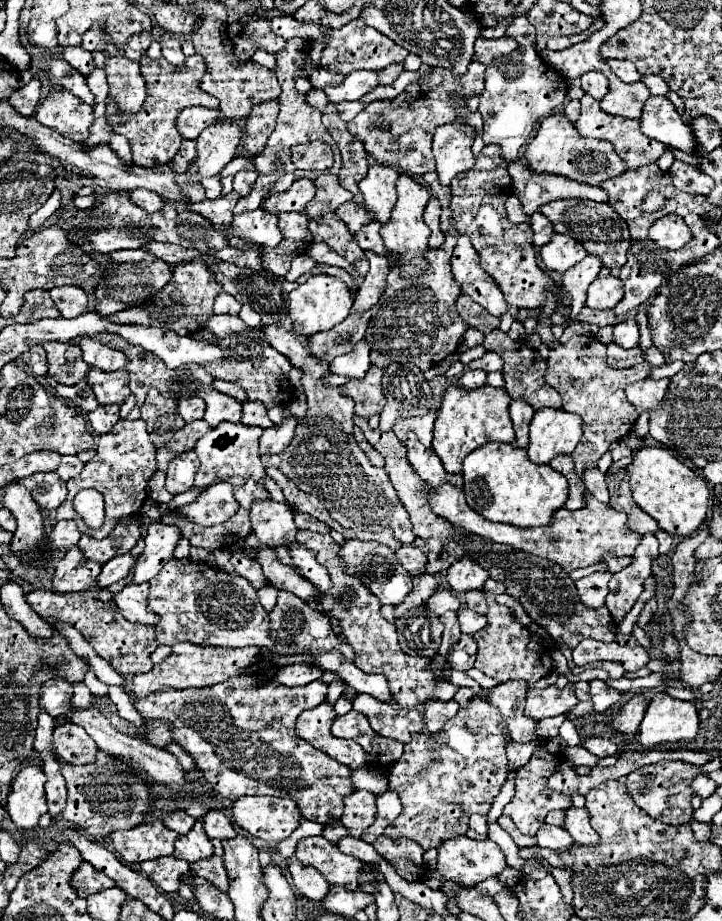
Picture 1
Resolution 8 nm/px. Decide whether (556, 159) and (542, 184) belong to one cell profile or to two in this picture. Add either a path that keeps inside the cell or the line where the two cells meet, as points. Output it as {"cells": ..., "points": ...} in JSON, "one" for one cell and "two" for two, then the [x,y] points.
{"cells":"two","points":[[524,159],[532,171],[559,176],[565,175],[567,178],[577,182],[600,186]]}

